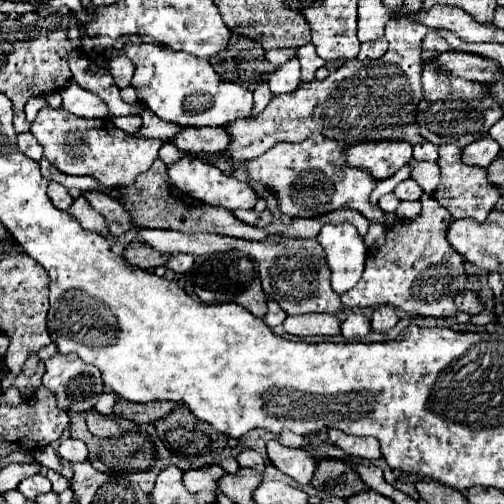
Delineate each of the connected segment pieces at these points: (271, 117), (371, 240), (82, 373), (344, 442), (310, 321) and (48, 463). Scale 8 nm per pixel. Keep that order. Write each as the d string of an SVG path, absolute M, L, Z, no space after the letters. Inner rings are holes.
M406 18L388 22L388 52L382 58L372 60L380 64L346 60L344 66L332 70L326 80L314 80L310 84L302 84L292 94L274 96L260 116L234 120L226 126L230 144L222 154L236 160L252 160L276 142L302 142L316 132L336 138L348 146L382 140L404 140L410 144L422 142L412 108L422 98L422 38L426 32L428 28Z
M370 224L370 230L368 230L366 238L364 238L366 246L374 246L374 244L378 246L378 244L384 244L384 234L386 234L386 230L384 230L382 224Z
M56 352L46 360L46 372L44 372L44 386L56 396L58 406L62 410L74 410L74 412L90 412L104 392L102 374L96 366L86 364L76 354L60 354Z
M328 430L328 438L334 446L344 450L348 456L364 458L364 460L378 460L380 454L380 442L372 436L348 436L340 430Z
M304 314L304 316L288 316L284 320L284 330L294 336L338 336L340 334L340 318L332 314Z
M52 446L38 448L38 450L34 452L34 458L36 458L42 466L46 466L46 468L52 468L52 470L56 470L56 472L62 470L62 462L60 462L60 458L58 458L58 454L54 452Z

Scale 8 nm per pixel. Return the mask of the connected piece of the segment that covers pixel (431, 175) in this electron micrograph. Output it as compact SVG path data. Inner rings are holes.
M412 160L408 164L412 168L412 178L420 184L420 188L426 192L426 194L432 194L440 182L440 170L438 170L438 164L436 162L418 162L418 160Z

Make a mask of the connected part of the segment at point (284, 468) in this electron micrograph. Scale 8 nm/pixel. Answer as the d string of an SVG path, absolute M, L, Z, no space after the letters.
M278 440L266 444L270 462L298 484L308 484L316 470L316 460L304 448L286 448Z

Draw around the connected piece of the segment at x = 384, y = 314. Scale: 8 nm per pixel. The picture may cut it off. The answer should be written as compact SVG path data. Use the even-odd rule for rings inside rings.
M380 306L372 314L372 330L376 332L388 332L396 322L398 322L398 314L390 306Z

